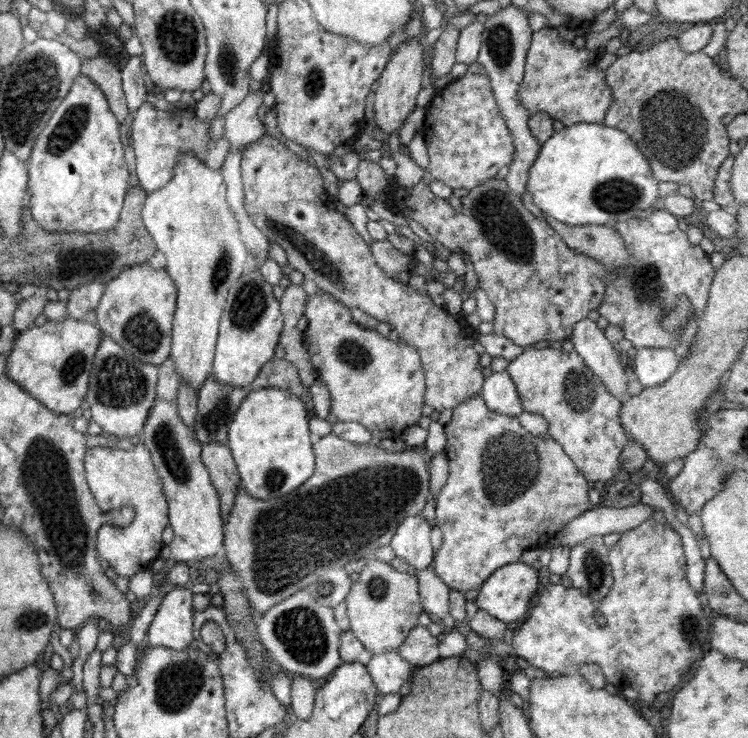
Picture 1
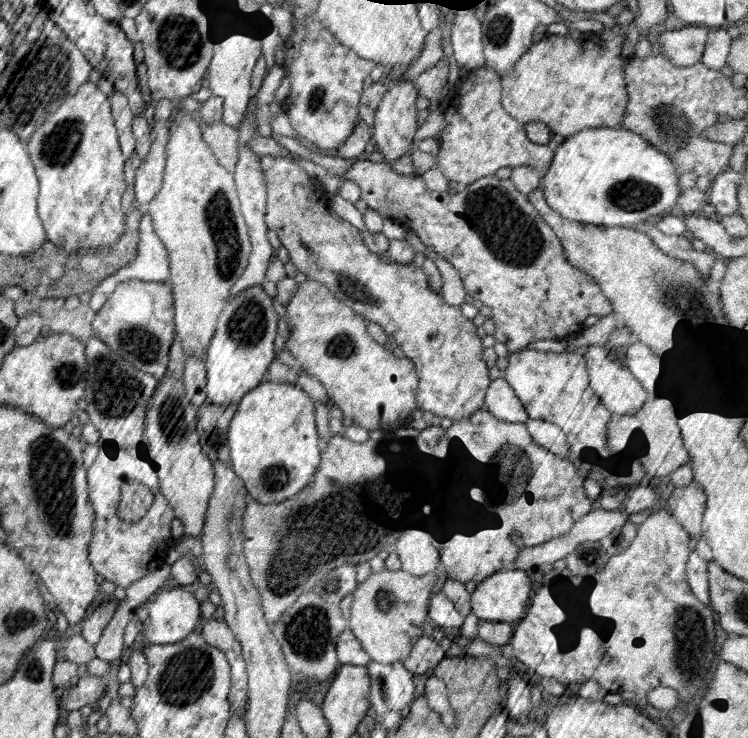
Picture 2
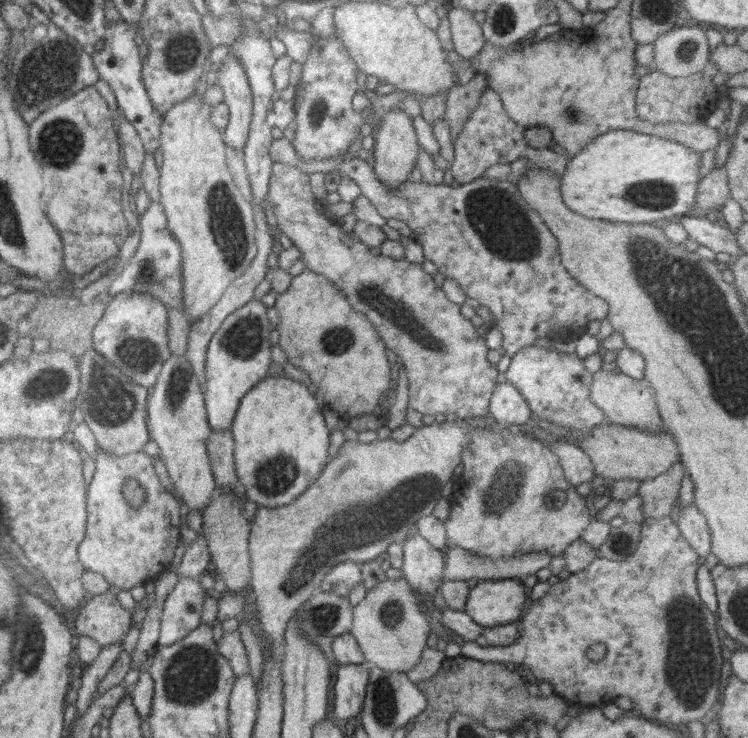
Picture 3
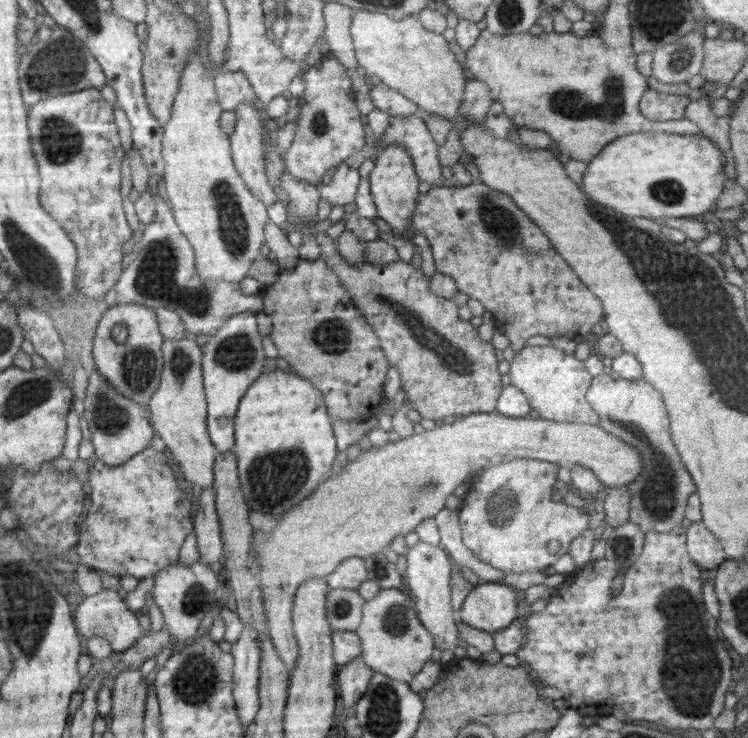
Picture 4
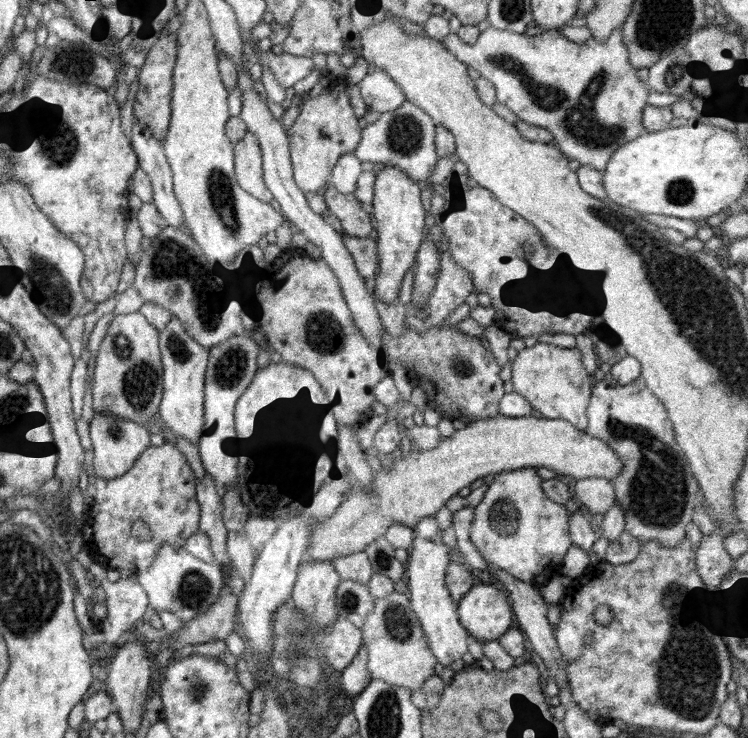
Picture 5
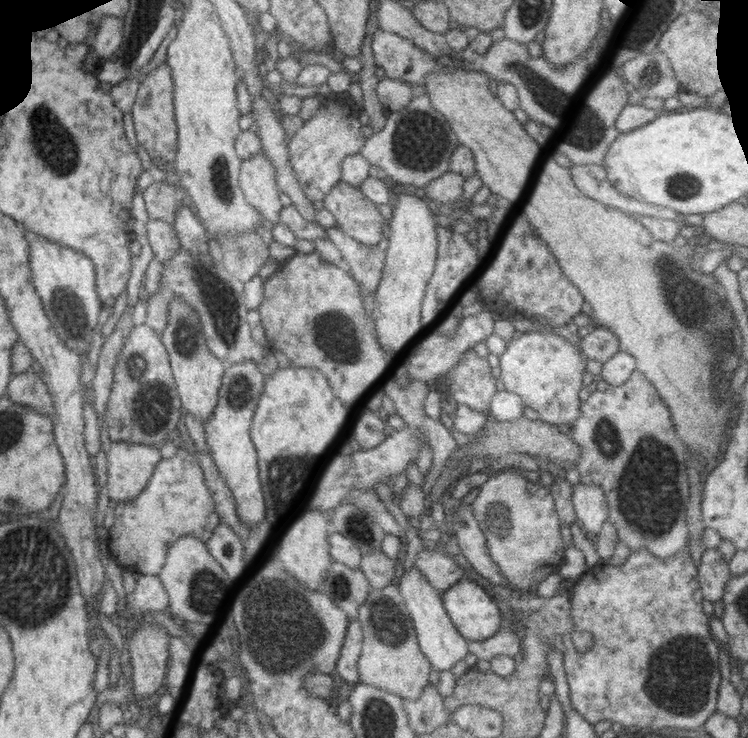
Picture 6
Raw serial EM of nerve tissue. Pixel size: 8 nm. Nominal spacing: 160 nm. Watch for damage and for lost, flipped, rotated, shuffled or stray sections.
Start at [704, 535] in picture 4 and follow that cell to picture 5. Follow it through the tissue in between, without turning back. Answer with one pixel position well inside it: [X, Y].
[713, 563]

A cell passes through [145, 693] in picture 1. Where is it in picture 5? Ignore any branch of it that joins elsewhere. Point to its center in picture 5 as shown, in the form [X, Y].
[205, 707]

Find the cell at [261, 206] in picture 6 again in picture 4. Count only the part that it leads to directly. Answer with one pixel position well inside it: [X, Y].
[247, 142]

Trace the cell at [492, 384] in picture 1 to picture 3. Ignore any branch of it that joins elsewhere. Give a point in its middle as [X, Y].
[508, 405]

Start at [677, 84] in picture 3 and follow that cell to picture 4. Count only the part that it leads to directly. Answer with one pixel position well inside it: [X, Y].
[661, 108]

